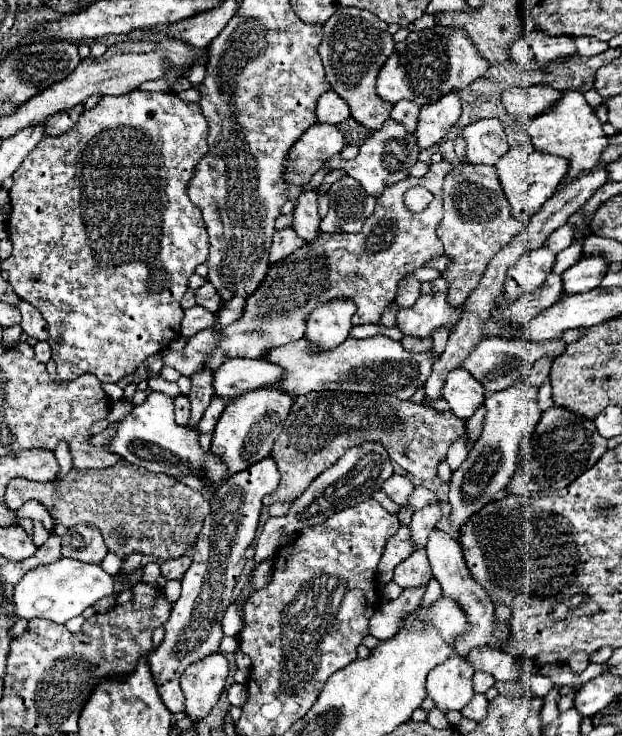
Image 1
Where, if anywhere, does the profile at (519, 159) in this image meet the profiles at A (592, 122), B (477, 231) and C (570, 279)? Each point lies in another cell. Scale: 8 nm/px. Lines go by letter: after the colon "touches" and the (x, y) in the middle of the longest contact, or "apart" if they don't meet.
A: touches (558, 157)
B: touches (506, 198)
C: apart

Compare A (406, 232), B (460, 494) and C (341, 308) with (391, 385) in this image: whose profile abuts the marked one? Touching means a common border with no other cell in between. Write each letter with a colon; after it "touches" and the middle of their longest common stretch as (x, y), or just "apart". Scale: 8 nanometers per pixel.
A: touches (281, 345)
B: apart
C: touches (323, 348)

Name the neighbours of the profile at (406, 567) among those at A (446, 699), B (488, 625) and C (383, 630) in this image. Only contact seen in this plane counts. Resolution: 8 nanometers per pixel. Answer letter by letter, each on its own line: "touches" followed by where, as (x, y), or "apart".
A: apart
B: touches (429, 562)
C: touches (413, 588)

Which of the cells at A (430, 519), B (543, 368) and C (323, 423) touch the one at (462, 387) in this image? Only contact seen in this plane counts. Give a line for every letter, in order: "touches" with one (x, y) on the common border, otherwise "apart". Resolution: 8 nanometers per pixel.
A: apart
B: apart
C: touches (457, 416)

